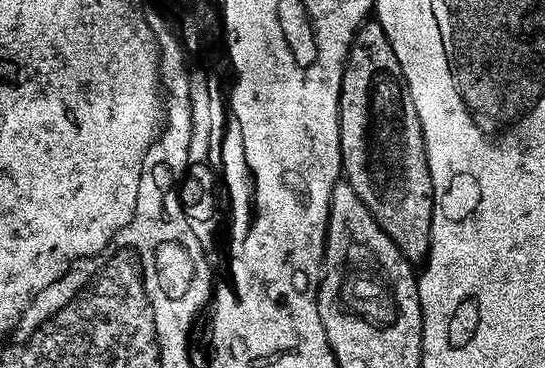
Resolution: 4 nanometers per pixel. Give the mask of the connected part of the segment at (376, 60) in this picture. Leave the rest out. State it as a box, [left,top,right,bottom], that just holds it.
[338,19,434,263]

